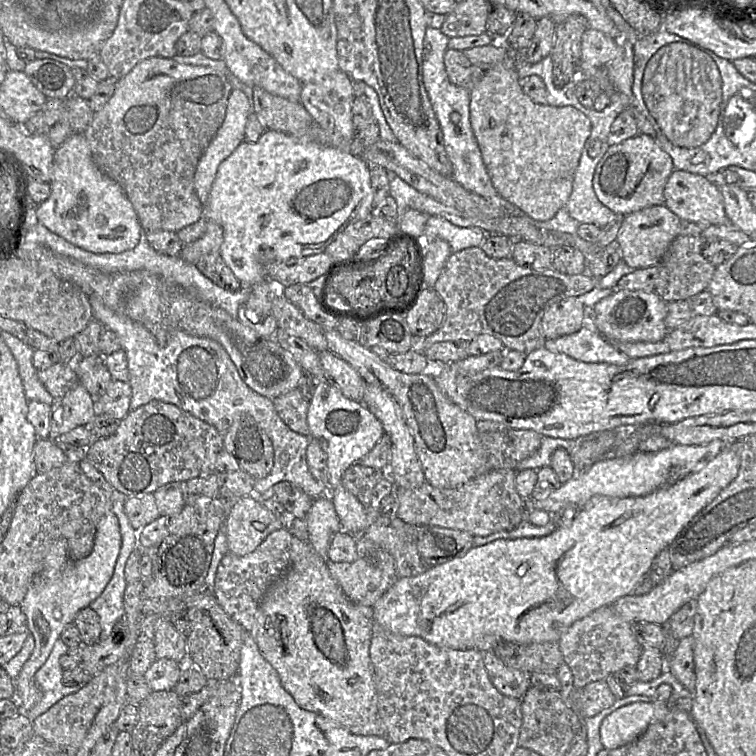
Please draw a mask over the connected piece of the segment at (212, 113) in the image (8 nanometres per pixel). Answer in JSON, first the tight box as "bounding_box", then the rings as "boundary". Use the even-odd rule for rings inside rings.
{"bounding_box":[83,57,233,232],"boundary":[[[150,57],[140,61],[128,74],[119,79],[111,99],[102,109],[94,112],[90,125],[83,133],[90,146],[92,158],[104,174],[115,180],[123,188],[133,205],[144,232],[178,232],[194,224],[203,216],[203,203],[200,201],[194,188],[194,175],[199,160],[225,119],[227,102],[232,90],[233,88],[226,75],[218,70],[205,66],[180,64],[173,58]]]}

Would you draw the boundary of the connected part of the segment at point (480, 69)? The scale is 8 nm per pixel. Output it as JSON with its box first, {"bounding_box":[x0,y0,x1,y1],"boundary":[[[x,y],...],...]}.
{"bounding_box":[444,50,489,89],"boundary":[[[448,50],[444,55],[444,64],[449,70],[446,72],[450,81],[457,86],[472,89],[489,68],[484,64],[473,63],[465,50]]]}

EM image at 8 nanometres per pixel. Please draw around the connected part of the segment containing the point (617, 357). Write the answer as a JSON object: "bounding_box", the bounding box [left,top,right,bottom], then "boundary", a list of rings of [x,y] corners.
{"bounding_box":[544,310,630,365],"boundary":[[[588,310],[585,325],[580,330],[556,339],[547,339],[544,348],[586,363],[623,365],[630,360],[629,356],[618,350],[599,332],[591,310]]]}

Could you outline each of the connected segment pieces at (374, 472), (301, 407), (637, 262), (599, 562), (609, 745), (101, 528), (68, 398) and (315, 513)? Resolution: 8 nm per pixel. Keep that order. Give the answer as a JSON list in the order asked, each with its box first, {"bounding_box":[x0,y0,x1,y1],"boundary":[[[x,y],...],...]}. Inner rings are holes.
[{"bounding_box":[342,464,388,504],"boundary":[[[352,464],[343,473],[342,485],[365,504],[370,504],[370,497],[374,487],[387,474],[388,469]]]},{"bounding_box":[273,388,310,436],"boundary":[[[295,388],[273,399],[277,413],[293,431],[310,436],[307,424],[309,401],[299,388]]]},{"bounding_box":[616,204,681,270],"boundary":[[[664,204],[650,206],[624,216],[616,239],[621,260],[633,270],[658,265],[671,242],[680,234],[680,221],[681,219]]]},{"bounding_box":[374,442,740,650],"boundary":[[[730,442],[702,469],[689,474],[673,485],[662,487],[651,494],[624,498],[595,496],[579,508],[576,517],[569,526],[557,527],[550,535],[536,538],[495,540],[482,546],[474,546],[464,556],[444,564],[429,567],[419,575],[397,578],[391,588],[375,603],[374,621],[378,627],[393,634],[417,636],[436,646],[454,650],[475,649],[475,644],[487,635],[496,636],[501,641],[517,644],[558,643],[563,632],[576,621],[583,619],[600,608],[612,605],[616,600],[632,593],[638,583],[649,573],[652,562],[658,553],[671,545],[686,524],[737,477],[739,469],[740,458],[732,449],[732,442]]]},{"bounding_box":[600,701,669,749],"boundary":[[[659,701],[635,702],[622,706],[600,725],[603,749],[615,749],[633,742],[649,725],[663,720],[669,713],[669,704]]]},{"bounding_box":[15,513,121,695],"boundary":[[[106,513],[98,522],[91,553],[77,562],[67,559],[67,542],[56,541],[45,559],[45,568],[32,581],[19,604],[27,619],[27,630],[34,638],[34,649],[15,680],[17,695],[27,694],[34,684],[34,675],[46,662],[62,631],[73,623],[76,615],[98,598],[112,578],[121,549],[121,532],[118,518]]]},{"bounding_box":[50,383,96,438],"boundary":[[[77,383],[61,399],[55,400],[51,405],[50,437],[59,438],[76,428],[86,426],[96,416],[96,403],[86,390]]]},{"bounding_box":[305,495,343,559],"boundary":[[[330,495],[315,499],[305,521],[308,543],[321,557],[328,559],[328,550],[333,536],[343,530]]]}]

